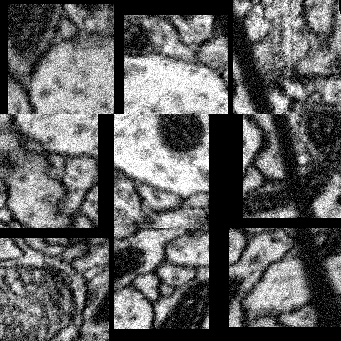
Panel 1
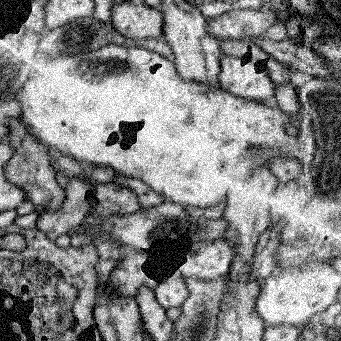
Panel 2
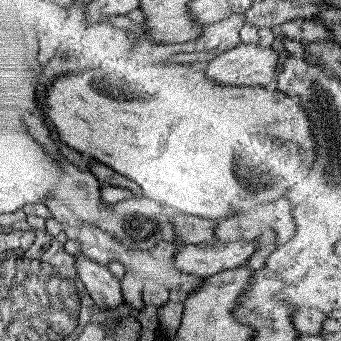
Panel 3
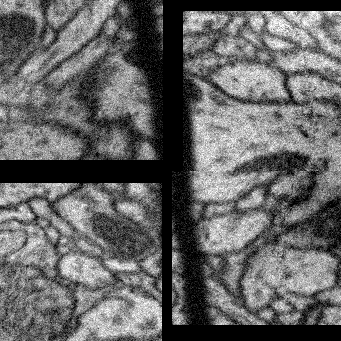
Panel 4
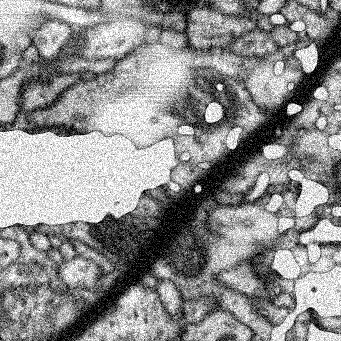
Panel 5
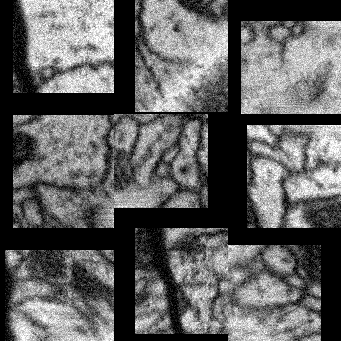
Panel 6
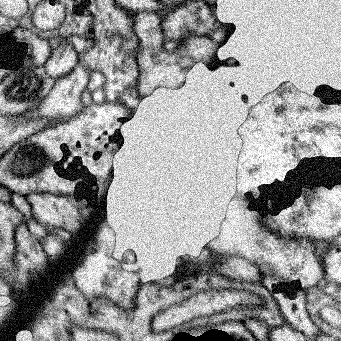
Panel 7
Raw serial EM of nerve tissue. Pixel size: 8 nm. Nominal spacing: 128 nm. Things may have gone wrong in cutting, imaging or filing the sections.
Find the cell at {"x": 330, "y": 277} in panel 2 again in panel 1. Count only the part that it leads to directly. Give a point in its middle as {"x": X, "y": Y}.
{"x": 292, "y": 283}

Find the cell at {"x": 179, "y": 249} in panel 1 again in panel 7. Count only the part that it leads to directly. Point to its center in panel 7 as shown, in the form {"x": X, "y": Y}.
{"x": 334, "y": 210}

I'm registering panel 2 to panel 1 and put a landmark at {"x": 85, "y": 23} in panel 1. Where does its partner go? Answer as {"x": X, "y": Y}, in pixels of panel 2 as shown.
{"x": 37, "y": 32}

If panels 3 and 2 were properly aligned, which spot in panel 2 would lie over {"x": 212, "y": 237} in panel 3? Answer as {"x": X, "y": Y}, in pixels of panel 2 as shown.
{"x": 215, "y": 228}

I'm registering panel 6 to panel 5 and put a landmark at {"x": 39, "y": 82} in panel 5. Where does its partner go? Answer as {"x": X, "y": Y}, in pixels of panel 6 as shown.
{"x": 123, "y": 177}

